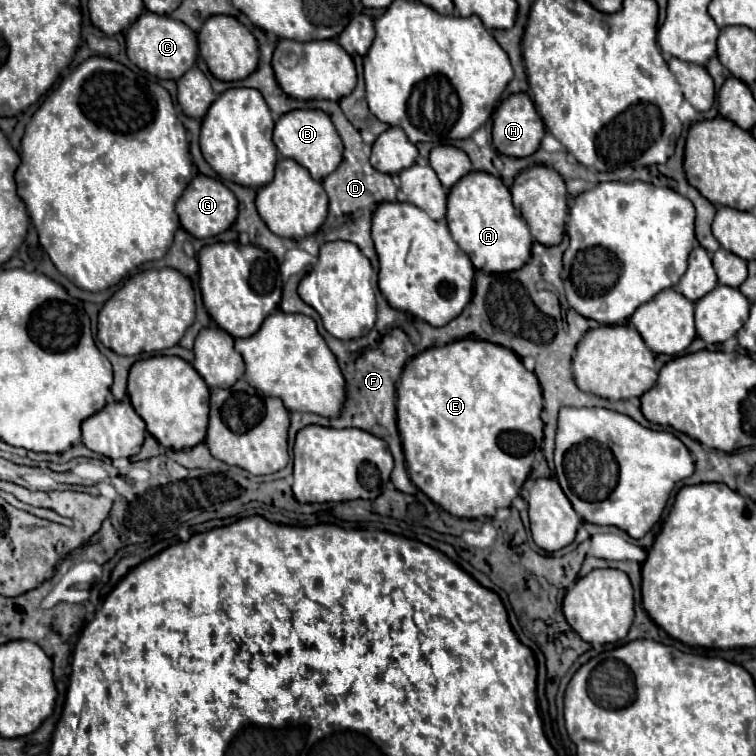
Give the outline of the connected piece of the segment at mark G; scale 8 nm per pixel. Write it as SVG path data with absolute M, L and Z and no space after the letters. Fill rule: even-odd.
M199 173L187 185L187 191L183 191L183 195L179 197L175 211L177 211L185 231L189 231L197 239L205 239L205 237L215 237L215 235L223 233L225 229L229 229L235 223L237 199L221 181L215 181L215 179Z

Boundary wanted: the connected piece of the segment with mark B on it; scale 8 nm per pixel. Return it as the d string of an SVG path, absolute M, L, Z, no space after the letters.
M295 109L281 115L273 129L273 143L283 157L295 159L301 167L305 167L315 181L323 181L331 171L337 169L343 157L343 143L331 119L321 109Z

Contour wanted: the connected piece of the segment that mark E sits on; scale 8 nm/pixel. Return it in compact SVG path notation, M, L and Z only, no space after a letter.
M457 339L451 341L443 347L433 347L433 349L425 349L423 353L415 355L403 369L401 381L397 385L397 429L401 435L401 443L403 443L403 453L405 453L405 463L407 463L407 471L411 481L437 505L441 505L445 511L449 511L455 517L493 517L497 509L501 507L509 507L511 501L519 495L519 489L523 485L523 481L527 479L533 459L535 459L535 451L541 447L543 443L543 419L541 419L541 409L543 409L543 395L541 395L541 387L539 381L535 377L535 373L527 371L521 363L521 359L505 347L499 347L495 343L487 343L481 339Z

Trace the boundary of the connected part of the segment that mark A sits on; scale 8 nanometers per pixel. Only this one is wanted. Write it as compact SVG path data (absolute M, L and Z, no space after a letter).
M485 171L467 173L463 179L459 179L459 183L455 183L455 187L451 187L449 197L447 197L447 225L449 225L449 231L451 231L453 239L457 241L457 245L471 259L473 267L481 269L485 273L517 271L527 263L527 259L531 255L531 243L533 243L531 233L529 233L521 213L517 213L517 209L513 207L509 189L503 185L501 179L493 177L491 173L485 173Z

